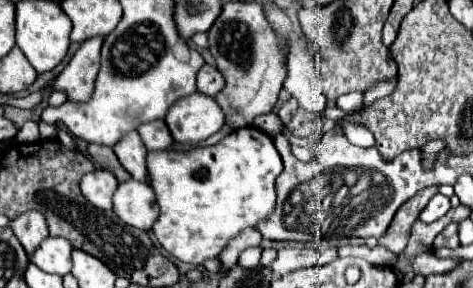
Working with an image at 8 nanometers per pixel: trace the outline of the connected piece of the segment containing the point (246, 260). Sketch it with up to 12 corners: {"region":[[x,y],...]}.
{"region":[[261,247],[245,249],[239,257],[243,269],[259,265]]}

